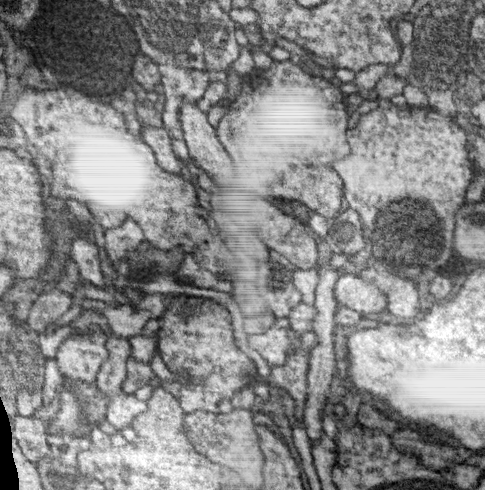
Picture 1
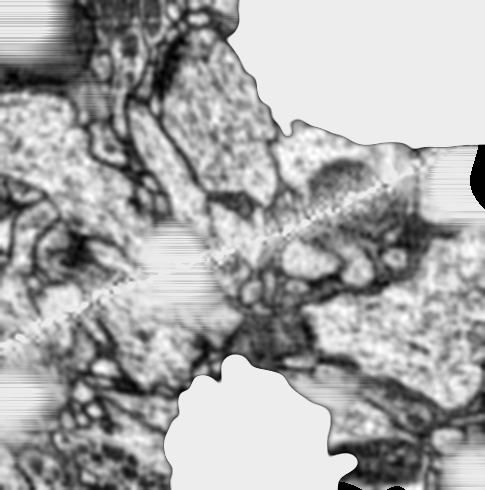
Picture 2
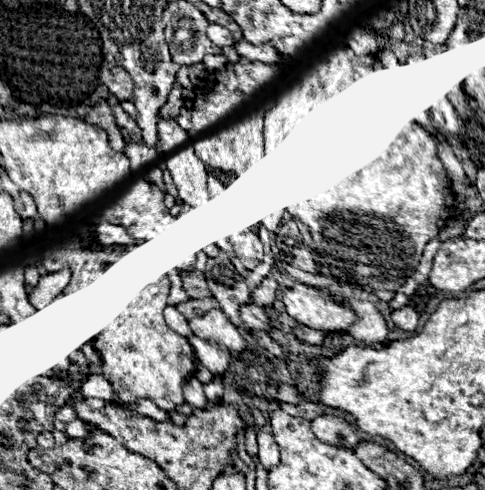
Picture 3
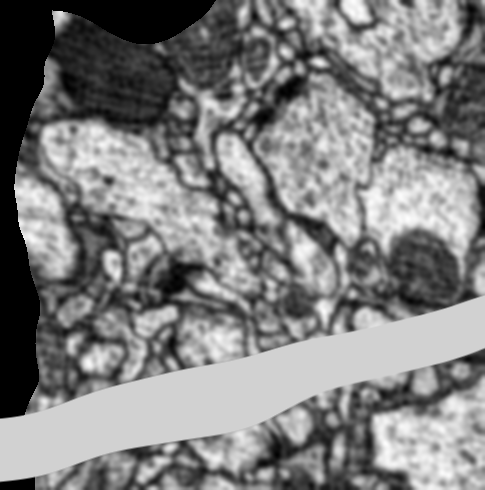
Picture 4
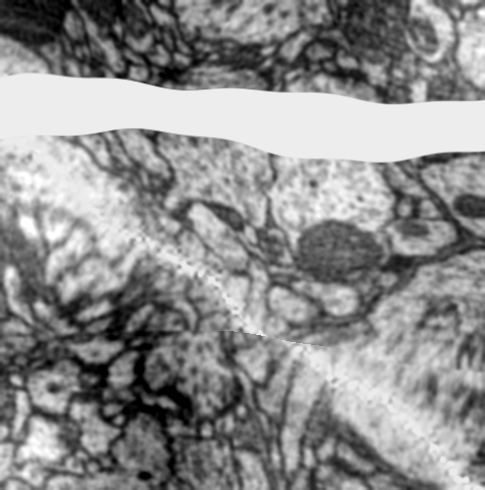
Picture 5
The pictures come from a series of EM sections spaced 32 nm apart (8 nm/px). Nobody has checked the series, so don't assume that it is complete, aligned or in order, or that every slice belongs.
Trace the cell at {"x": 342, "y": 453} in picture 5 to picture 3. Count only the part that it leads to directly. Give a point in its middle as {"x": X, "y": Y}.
{"x": 328, "y": 429}

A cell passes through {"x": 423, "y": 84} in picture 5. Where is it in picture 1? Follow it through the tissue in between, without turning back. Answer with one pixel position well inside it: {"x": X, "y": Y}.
{"x": 483, "y": 111}

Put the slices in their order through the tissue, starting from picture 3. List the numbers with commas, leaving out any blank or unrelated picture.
3, 2, 4, 1, 5

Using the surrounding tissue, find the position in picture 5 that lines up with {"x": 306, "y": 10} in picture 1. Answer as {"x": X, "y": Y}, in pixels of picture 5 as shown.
{"x": 228, "y": 4}

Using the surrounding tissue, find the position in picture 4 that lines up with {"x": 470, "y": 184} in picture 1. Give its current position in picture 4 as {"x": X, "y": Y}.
{"x": 481, "y": 228}

